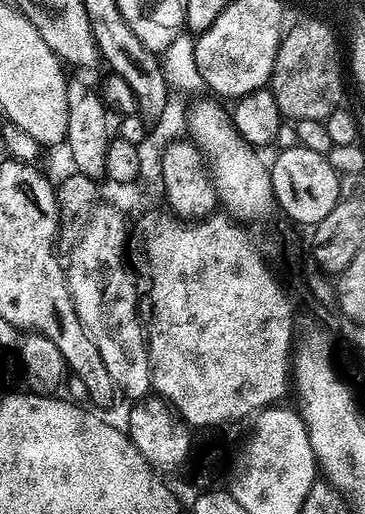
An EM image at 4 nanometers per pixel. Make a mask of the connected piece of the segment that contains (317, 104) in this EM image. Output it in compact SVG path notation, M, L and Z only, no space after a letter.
M302 17L306 19L300 19L292 28L289 26L287 30L283 32L280 44L278 45L278 53L274 57L274 69L272 70L272 77L270 80L270 90L274 93L274 101L278 103L278 109L281 116L288 121L323 121L330 117L330 113L334 113L337 107L341 106L345 102L344 100L344 75L346 79L346 71L342 66L340 68L340 47L336 44L337 32L333 30L331 26L324 19L320 17Z

